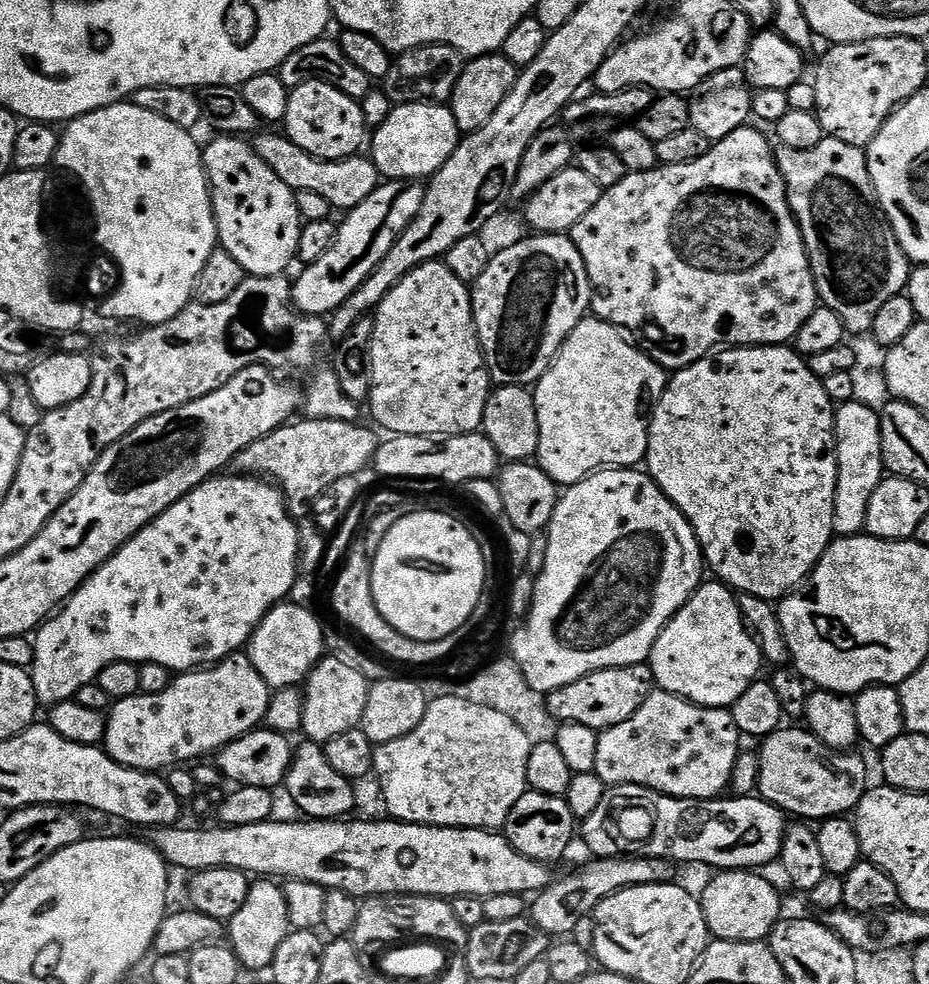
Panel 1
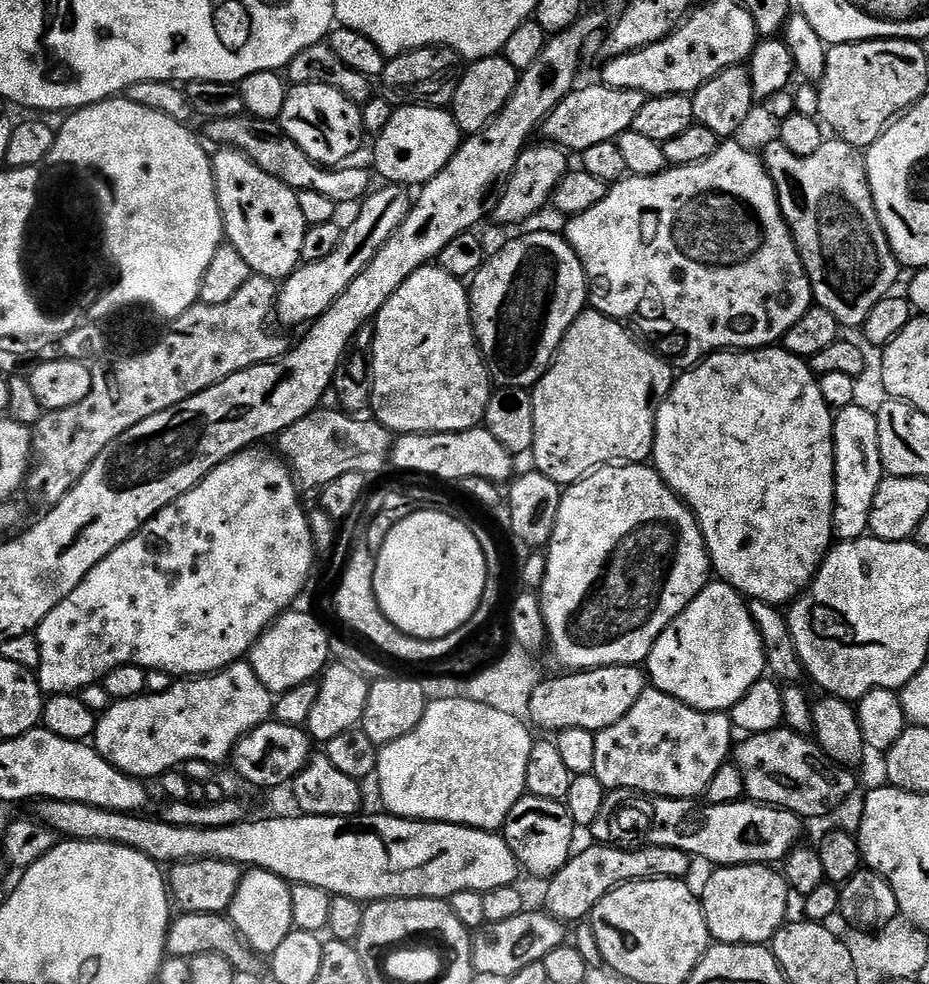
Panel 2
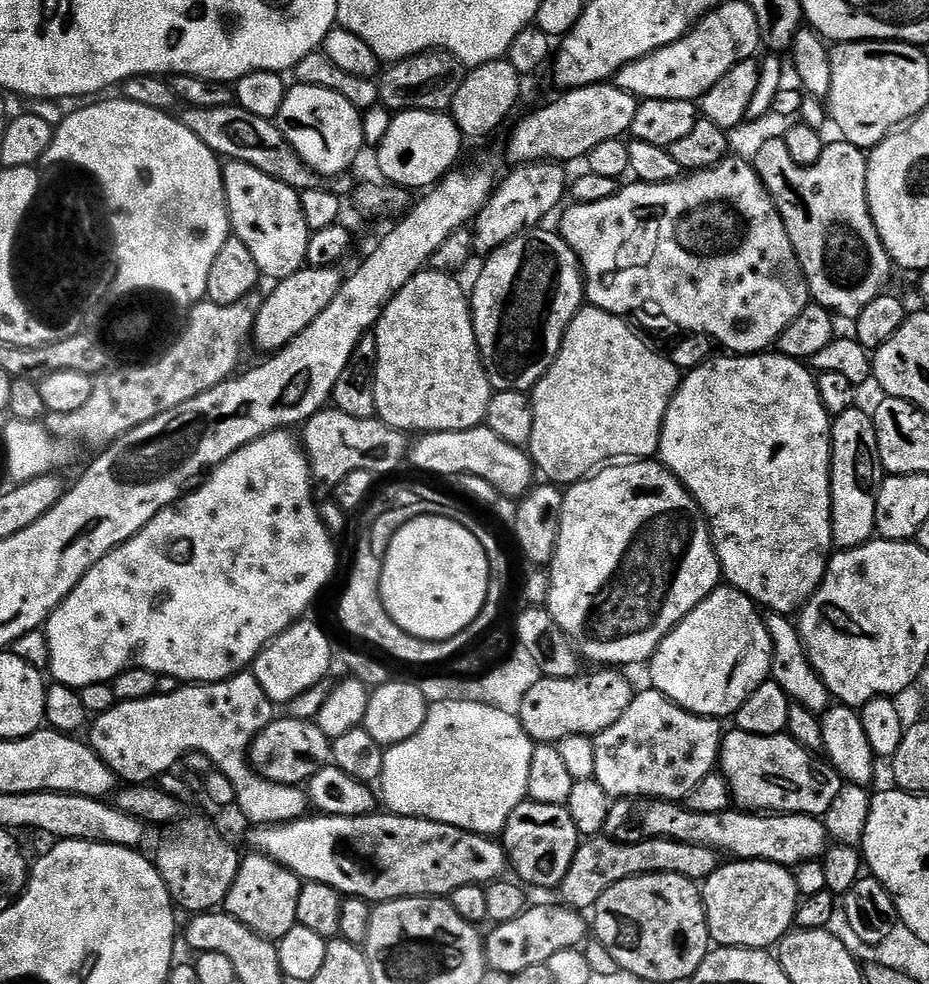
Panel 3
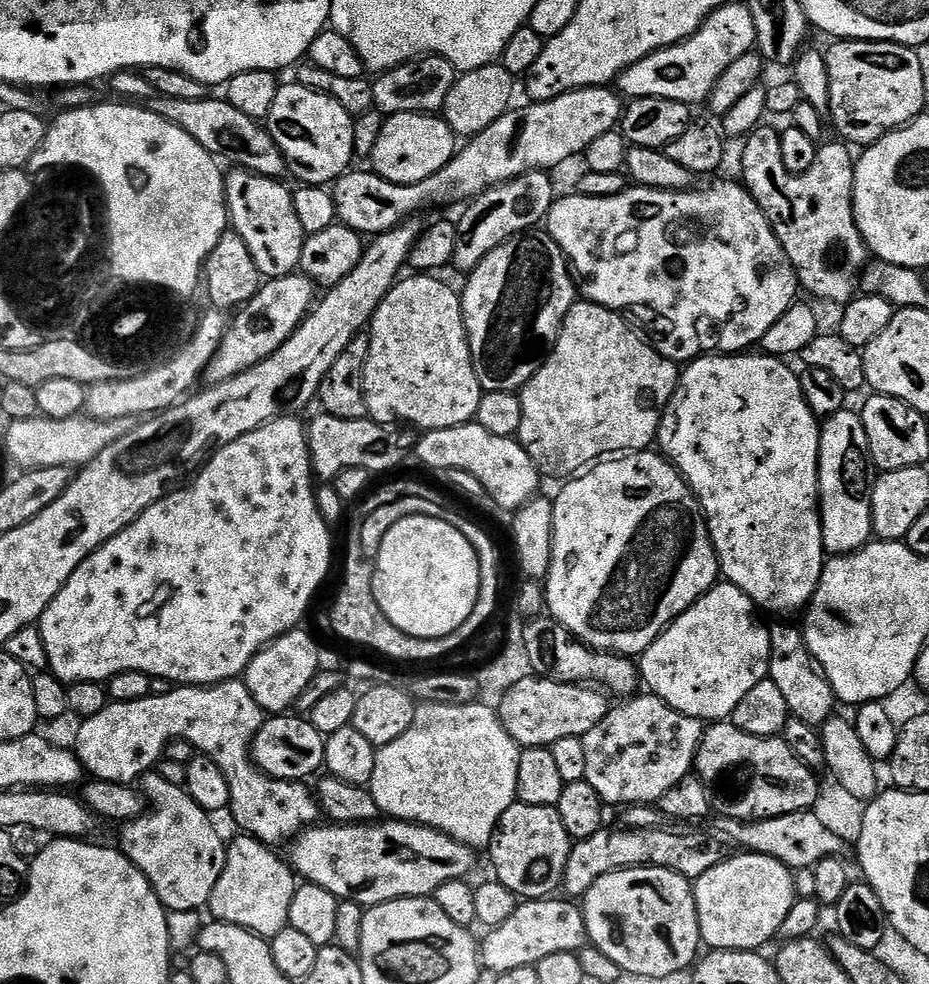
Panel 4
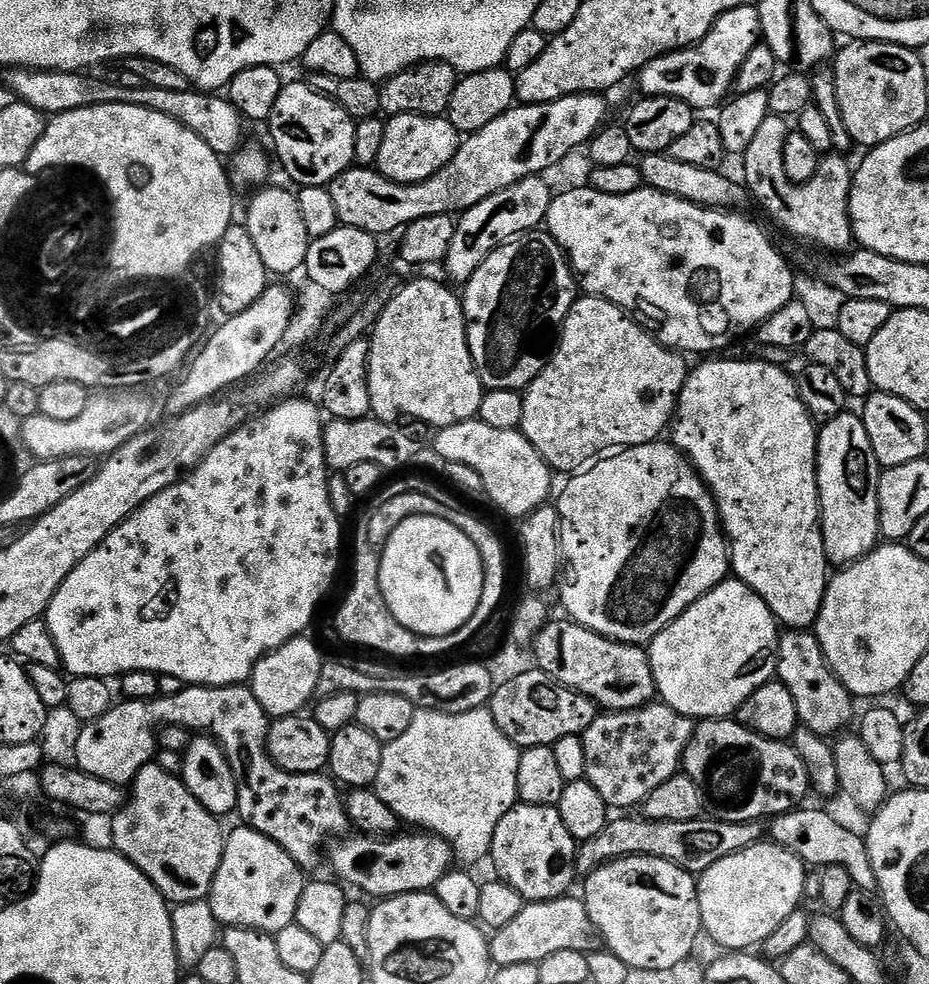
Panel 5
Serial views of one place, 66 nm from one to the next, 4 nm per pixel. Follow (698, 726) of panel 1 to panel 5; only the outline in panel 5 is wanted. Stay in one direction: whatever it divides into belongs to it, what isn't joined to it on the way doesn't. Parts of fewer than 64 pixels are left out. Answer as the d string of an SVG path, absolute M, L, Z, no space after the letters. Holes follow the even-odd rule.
M652 702L635 712L597 715L582 737L586 750L586 774L584 779L608 803L609 809L632 808L643 805L659 788L675 779L684 763L684 755L692 742L693 721L678 714L663 702Z

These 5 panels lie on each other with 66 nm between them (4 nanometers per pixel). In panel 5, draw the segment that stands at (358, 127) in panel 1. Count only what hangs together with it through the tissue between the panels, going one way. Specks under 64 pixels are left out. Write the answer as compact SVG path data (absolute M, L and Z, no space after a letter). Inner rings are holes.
M288 83L281 87L272 116L266 121L276 160L297 189L328 188L353 167L357 125L353 116L327 95L319 96L304 84Z

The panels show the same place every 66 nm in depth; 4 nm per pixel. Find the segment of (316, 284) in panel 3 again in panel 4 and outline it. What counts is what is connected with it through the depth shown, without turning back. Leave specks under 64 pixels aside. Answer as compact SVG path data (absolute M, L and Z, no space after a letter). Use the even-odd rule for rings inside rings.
M303 274L281 276L265 283L262 288L264 305L261 306L260 313L249 324L238 324L225 333L220 350L208 367L207 383L212 386L227 384L243 372L249 372L262 361L270 359L308 319L313 311L314 301L317 299L316 292L318 296L317 285Z

